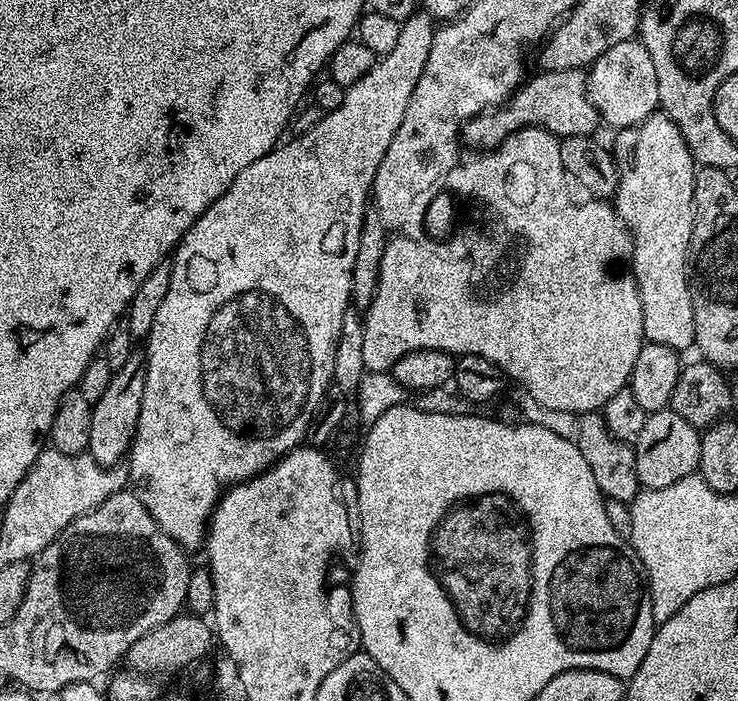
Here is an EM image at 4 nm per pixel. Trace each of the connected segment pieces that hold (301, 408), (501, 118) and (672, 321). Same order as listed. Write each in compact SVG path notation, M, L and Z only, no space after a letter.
M423 10L416 11L410 19L403 21L398 34L398 46L379 57L376 65L367 74L346 89L342 106L338 106L333 112L323 113L319 117L321 120L313 128L306 129L301 136L277 143L272 151L258 158L258 162L250 162L250 166L246 166L246 170L242 170L238 178L230 182L226 194L219 196L196 219L174 249L174 255L170 260L170 290L166 290L166 298L162 306L158 306L154 326L146 338L148 348L146 347L142 414L138 414L136 436L126 457L126 467L131 491L136 493L142 506L146 506L146 510L150 512L160 529L185 550L193 550L192 548L198 547L199 544L201 547L205 543L206 525L211 520L212 511L216 509L216 503L225 490L233 484L242 484L245 480L260 475L276 461L305 443L312 416L332 384L334 350L338 334L342 330L342 318L350 310L358 230L362 230L364 210L370 204L374 174L378 170L378 162L382 162L382 154L386 154L386 149L394 138L394 130L402 126L402 114L406 114L410 94L414 94L414 86L418 86L418 78L426 66L426 58L430 58L433 31L433 17Z
M585 69L540 70L537 76L529 75L499 108L486 110L470 118L462 129L462 144L473 148L476 154L494 152L510 134L523 128L545 128L557 138L566 136L592 136L602 121L594 102L588 97L588 77Z
M657 110L650 118L632 128L622 128L615 133L616 168L620 171L614 197L614 207L624 227L632 238L630 271L636 277L638 294L642 298L642 326L647 343L670 346L677 350L691 349L696 342L694 334L694 306L690 287L690 249L692 246L692 221L694 219L694 182L698 165L693 160L682 138L682 130L664 111Z

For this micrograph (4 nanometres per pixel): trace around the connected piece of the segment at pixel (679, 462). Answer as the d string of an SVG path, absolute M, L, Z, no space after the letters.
M666 407L661 412L650 412L642 434L634 442L637 478L641 489L674 486L681 478L693 475L700 466L701 433L682 414Z

